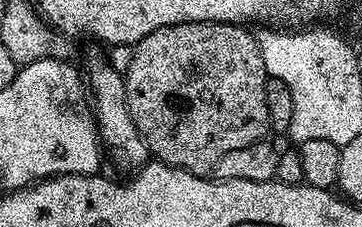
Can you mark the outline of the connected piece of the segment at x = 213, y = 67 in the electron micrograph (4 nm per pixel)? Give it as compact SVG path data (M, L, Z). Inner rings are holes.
M190 21L177 23L169 27L161 27L149 35L145 35L130 50L131 58L127 61L125 76L127 79L127 94L129 95L129 115L133 115L133 123L137 123L137 131L145 139L150 156L157 161L164 161L178 169L195 173L199 177L208 176L217 167L217 159L229 151L237 151L237 147L249 147L249 143L257 143L268 136L271 129L269 107L265 103L265 87L268 75L265 71L265 59L261 59L259 43L254 32L239 23L229 21Z

